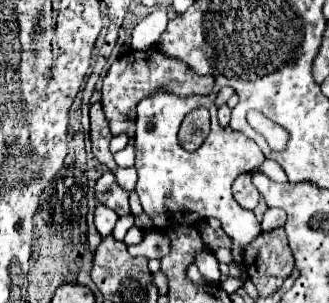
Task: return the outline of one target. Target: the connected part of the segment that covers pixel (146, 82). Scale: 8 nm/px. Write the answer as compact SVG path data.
M150 48L146 52L130 52L126 56L120 56L108 70L104 84L102 84L102 106L106 112L106 118L110 120L112 134L126 132L128 137L134 139L136 104L144 98L154 94L156 90L166 88L168 92L176 92L178 96L201 95L206 96L214 88L212 76L196 76L188 66L184 66L176 58L168 58L158 48Z

